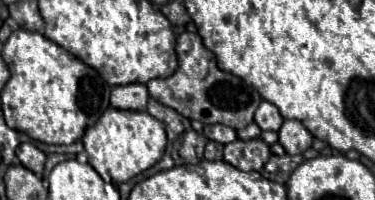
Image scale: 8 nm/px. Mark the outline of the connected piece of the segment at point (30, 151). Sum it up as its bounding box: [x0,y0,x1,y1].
[17,142,45,176]

